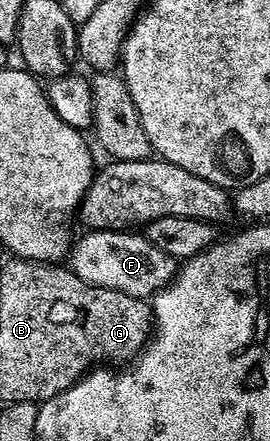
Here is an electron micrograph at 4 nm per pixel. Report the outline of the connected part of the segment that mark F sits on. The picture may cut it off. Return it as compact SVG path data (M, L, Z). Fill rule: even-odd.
M115 228L112 230L87 231L83 235L79 241L78 239L75 241L71 249L70 261L72 260L72 262L70 262L70 268L86 283L115 289L124 292L126 295L146 300L166 286L176 273L176 260L156 248L143 233Z

